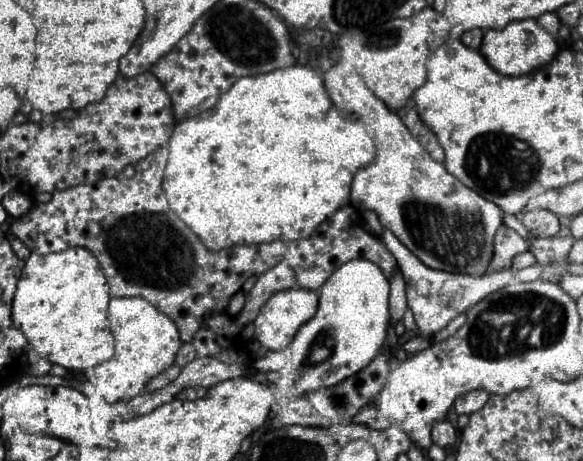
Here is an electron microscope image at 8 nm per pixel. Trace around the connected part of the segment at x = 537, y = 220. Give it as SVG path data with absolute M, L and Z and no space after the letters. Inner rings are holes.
M526 210L522 222L532 236L556 236L560 228L558 216L550 210Z

